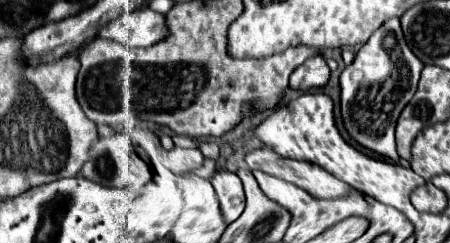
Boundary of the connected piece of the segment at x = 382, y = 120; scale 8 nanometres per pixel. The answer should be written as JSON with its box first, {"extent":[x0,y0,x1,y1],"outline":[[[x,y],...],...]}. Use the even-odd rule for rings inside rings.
{"extent":[340,18,424,162],"outline":[[[398,18],[384,22],[370,36],[370,40],[358,50],[354,62],[346,66],[340,74],[342,122],[346,132],[358,146],[374,154],[380,154],[392,162],[398,162],[396,144],[394,144],[396,120],[402,108],[414,96],[422,68],[424,64],[412,54],[412,50],[408,48],[402,36]]]}

